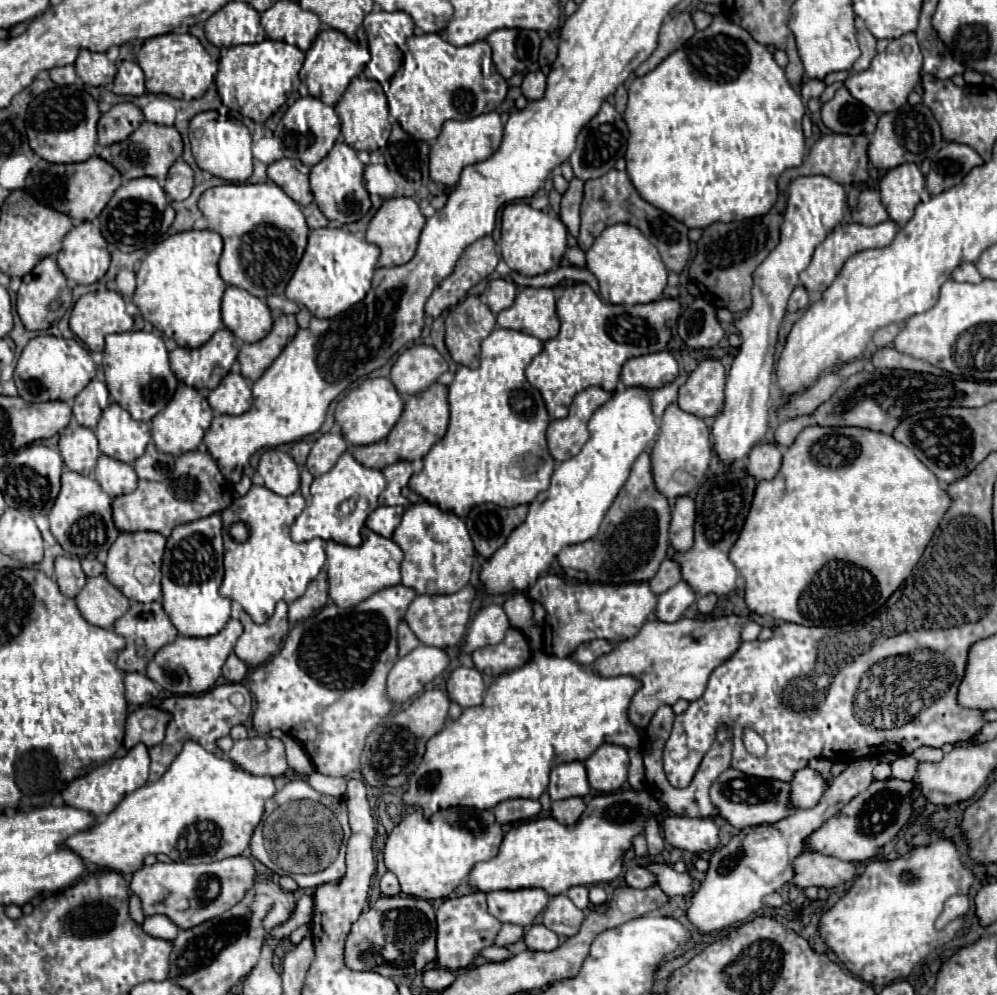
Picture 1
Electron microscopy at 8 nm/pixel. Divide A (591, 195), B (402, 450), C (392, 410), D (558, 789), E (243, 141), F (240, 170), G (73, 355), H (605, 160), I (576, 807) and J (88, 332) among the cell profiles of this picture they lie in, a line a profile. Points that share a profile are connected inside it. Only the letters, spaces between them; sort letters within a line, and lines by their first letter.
A
B
C
D
E F
G
H
I
J

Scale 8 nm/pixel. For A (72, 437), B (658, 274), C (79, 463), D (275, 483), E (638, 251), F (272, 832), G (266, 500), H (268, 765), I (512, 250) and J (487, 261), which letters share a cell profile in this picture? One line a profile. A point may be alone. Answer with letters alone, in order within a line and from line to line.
A C
B E
D
F
G
H
I
J

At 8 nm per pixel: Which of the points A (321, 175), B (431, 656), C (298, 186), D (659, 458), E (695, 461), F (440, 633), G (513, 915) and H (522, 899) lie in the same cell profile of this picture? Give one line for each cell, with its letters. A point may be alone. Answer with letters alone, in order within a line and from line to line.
A
B
C
D E
F
G H

